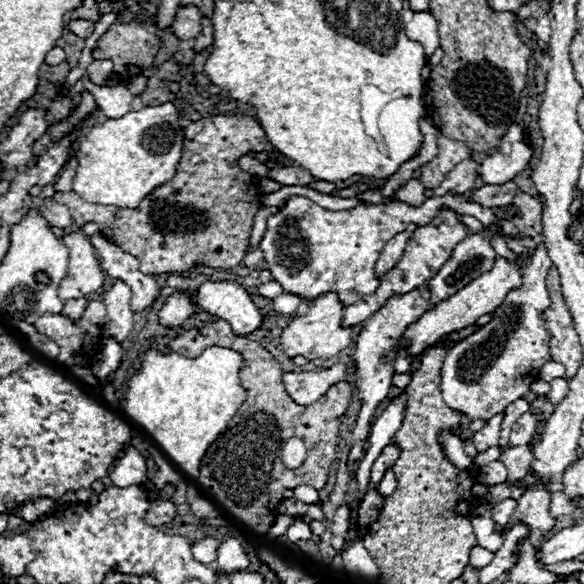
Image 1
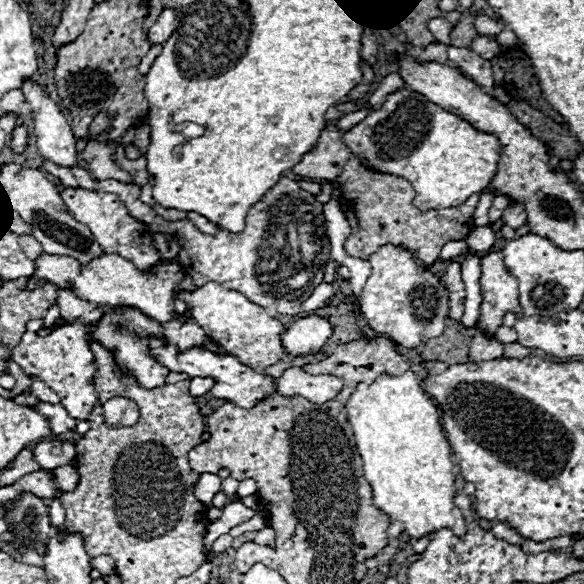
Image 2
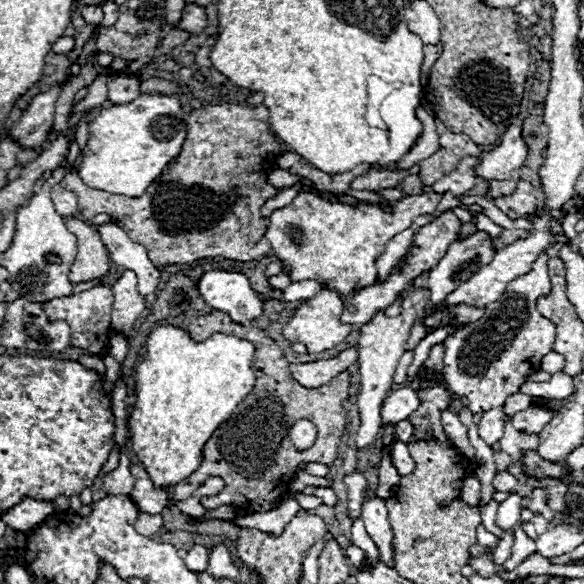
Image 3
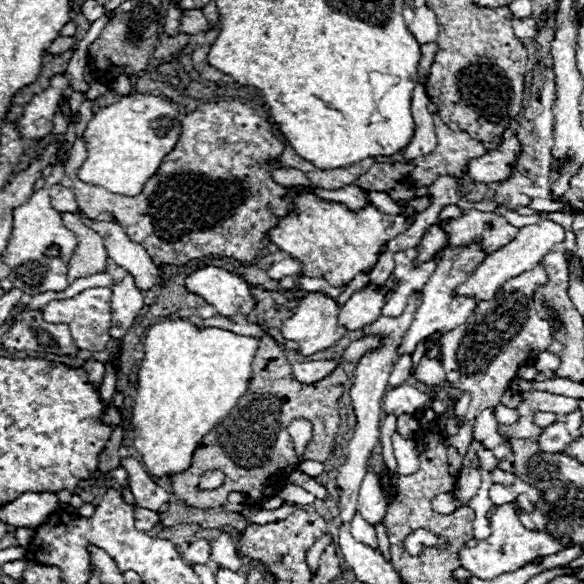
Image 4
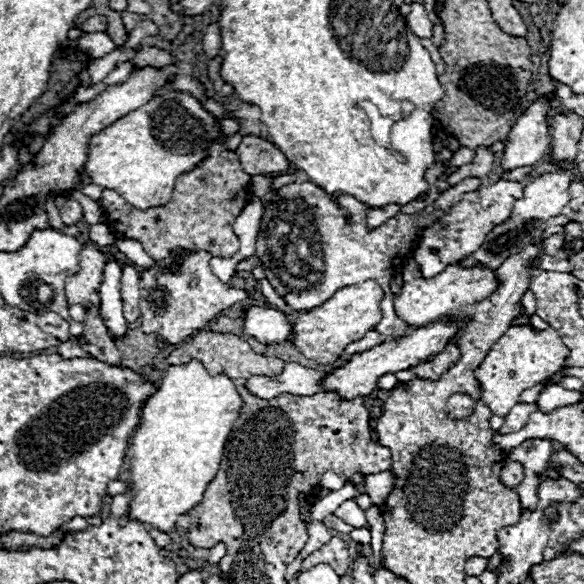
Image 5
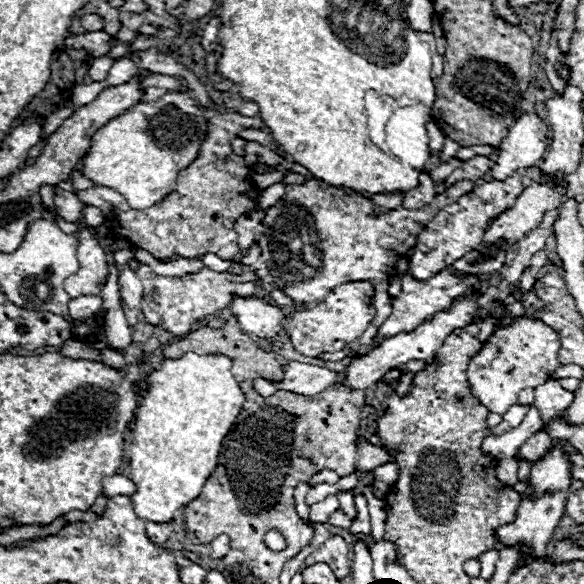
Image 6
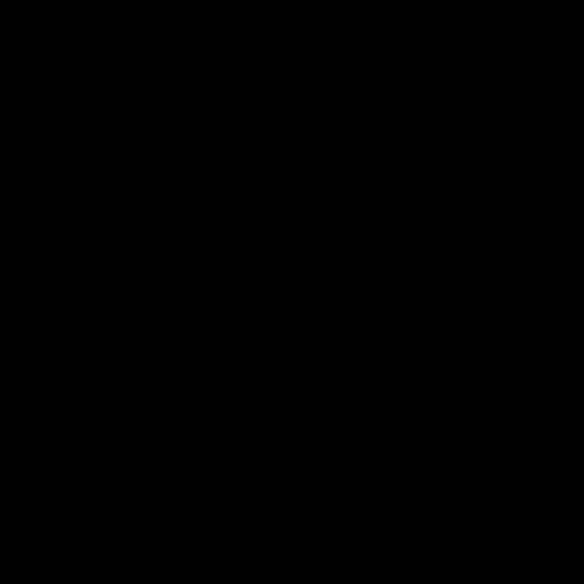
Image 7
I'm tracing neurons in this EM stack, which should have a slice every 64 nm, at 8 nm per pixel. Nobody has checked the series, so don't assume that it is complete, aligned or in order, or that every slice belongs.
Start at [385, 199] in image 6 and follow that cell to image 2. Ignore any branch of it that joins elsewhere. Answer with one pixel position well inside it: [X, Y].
[201, 223]

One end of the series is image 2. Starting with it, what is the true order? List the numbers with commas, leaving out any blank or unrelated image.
2, 5, 6, 1, 3, 4

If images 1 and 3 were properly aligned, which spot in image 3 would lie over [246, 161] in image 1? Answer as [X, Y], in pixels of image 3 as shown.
[251, 153]

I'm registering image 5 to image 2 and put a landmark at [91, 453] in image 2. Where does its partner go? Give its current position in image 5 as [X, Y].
[492, 453]

